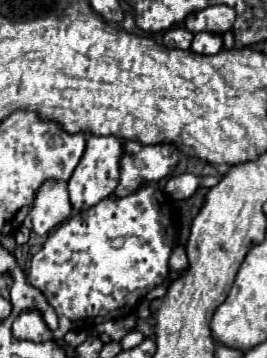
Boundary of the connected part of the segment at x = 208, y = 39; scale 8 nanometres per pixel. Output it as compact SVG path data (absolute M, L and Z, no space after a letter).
M195 33L191 43L191 51L201 55L215 55L221 51L221 47L223 47L223 39L213 33Z

